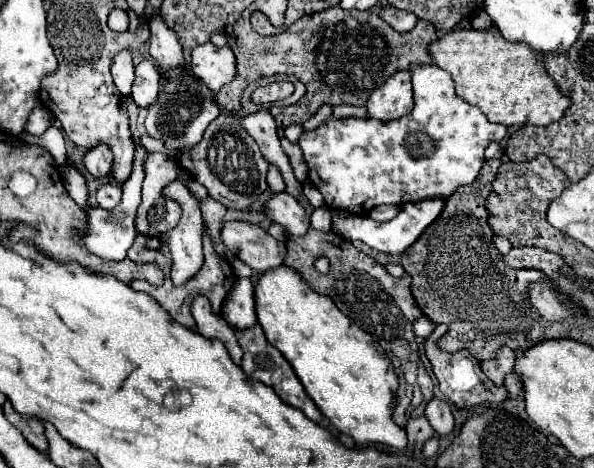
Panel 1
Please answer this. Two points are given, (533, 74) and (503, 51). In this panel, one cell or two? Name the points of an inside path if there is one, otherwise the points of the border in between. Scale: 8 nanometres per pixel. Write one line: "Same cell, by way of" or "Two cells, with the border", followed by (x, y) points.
Same cell, by way of (523, 54)

